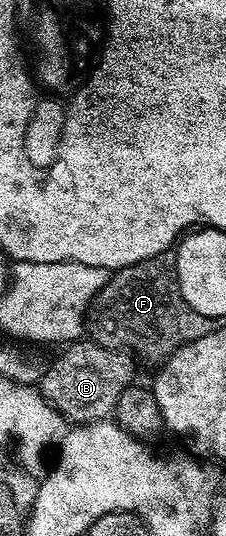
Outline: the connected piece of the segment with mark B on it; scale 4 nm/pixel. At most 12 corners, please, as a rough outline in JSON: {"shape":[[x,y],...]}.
{"shape":[[91,338],[43,369],[40,393],[73,425],[115,413],[137,361]]}

